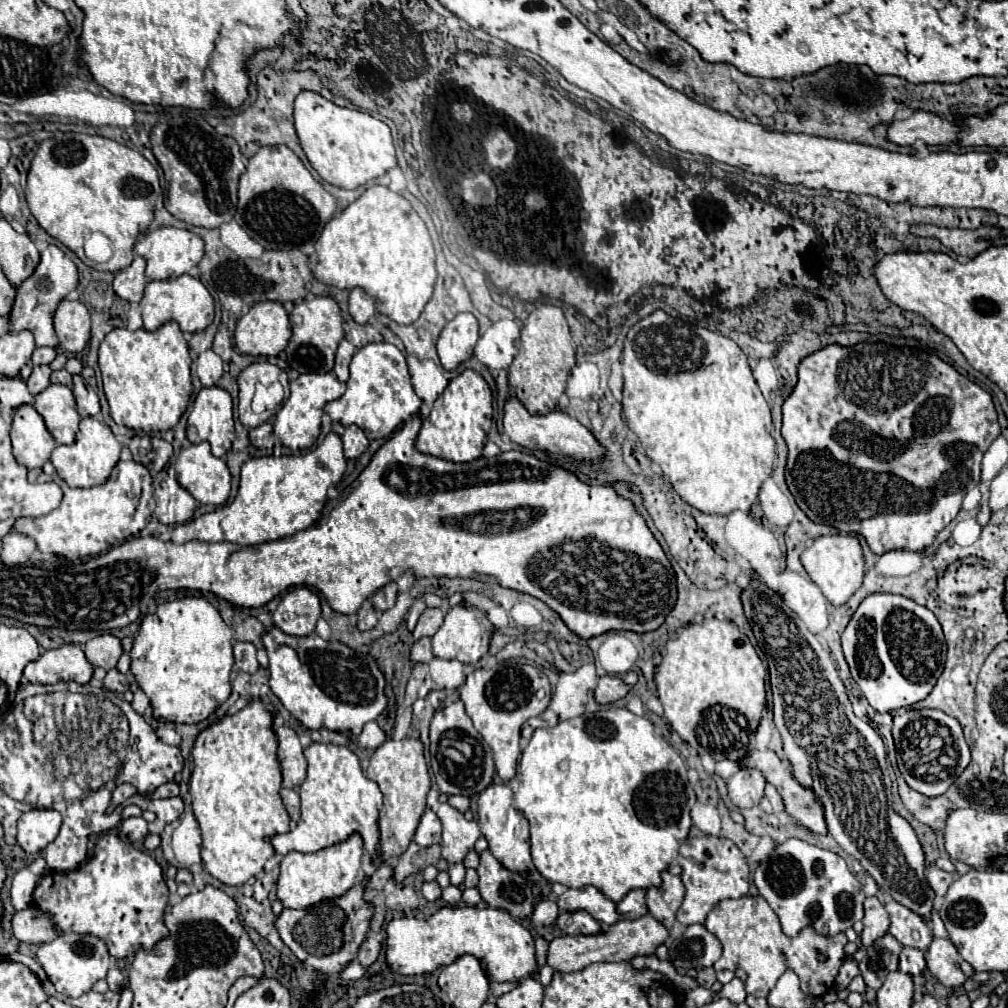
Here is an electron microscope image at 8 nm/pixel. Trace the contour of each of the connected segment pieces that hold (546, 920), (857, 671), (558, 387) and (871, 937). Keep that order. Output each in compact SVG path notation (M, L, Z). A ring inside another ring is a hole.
M541 901L535 905L531 921L535 925L551 925L557 919L557 913L559 913L559 907L555 905L555 901Z
M893 593L867 595L841 635L851 675L879 713L925 699L943 671L943 631L937 617L915 601Z
M547 303L539 305L521 329L519 353L509 365L509 383L531 415L547 415L557 407L559 397L567 387L567 377L573 363L575 343L571 339L563 309Z
M867 897L865 899L865 917L863 917L863 933L861 941L865 947L871 947L877 939L881 939L889 931L889 915L885 911L885 905L877 897Z

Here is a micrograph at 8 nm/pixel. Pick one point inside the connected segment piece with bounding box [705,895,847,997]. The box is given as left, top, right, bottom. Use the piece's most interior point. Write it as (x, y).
(752, 939)

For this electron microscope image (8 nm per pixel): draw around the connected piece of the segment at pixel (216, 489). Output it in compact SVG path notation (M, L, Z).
M209 443L191 445L187 449L181 449L177 461L175 461L177 481L183 489L187 489L199 503L203 505L223 505L231 495L231 475L223 459L217 459L209 451Z

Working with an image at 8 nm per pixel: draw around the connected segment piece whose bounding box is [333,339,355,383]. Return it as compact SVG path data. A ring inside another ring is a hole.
M343 339L339 343L339 351L337 351L337 357L335 357L335 369L333 369L333 373L337 375L337 379L341 383L345 383L349 379L349 363L351 363L353 353L355 353L355 347L349 341Z

